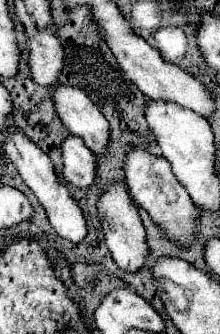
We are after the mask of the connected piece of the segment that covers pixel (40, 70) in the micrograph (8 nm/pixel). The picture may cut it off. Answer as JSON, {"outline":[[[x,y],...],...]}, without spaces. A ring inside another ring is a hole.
{"outline":[[[38,31],[34,39],[28,39],[28,47],[32,81],[38,85],[56,85],[66,57],[60,39],[50,31]]]}

